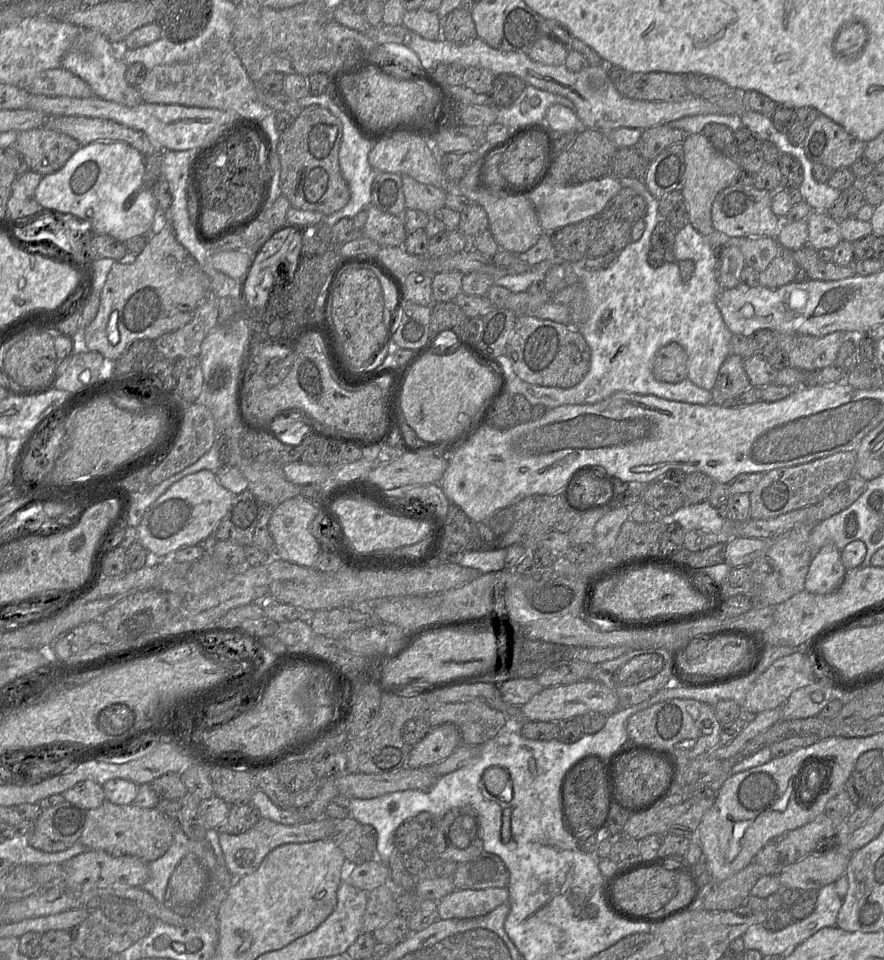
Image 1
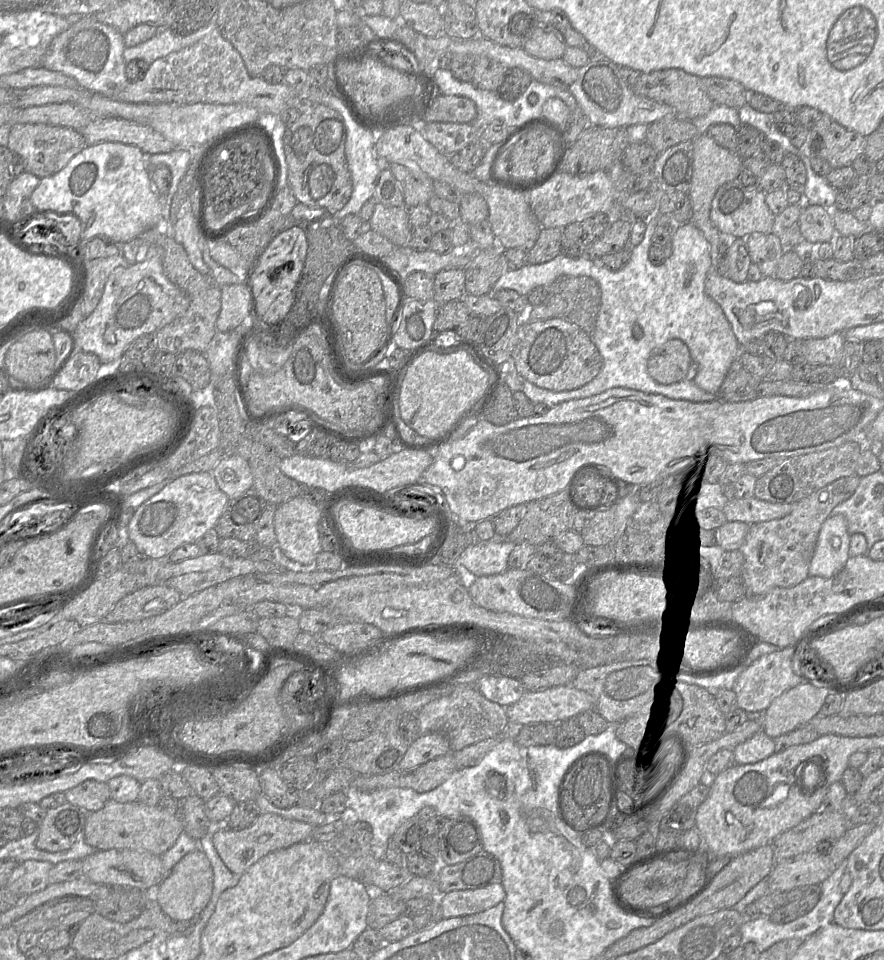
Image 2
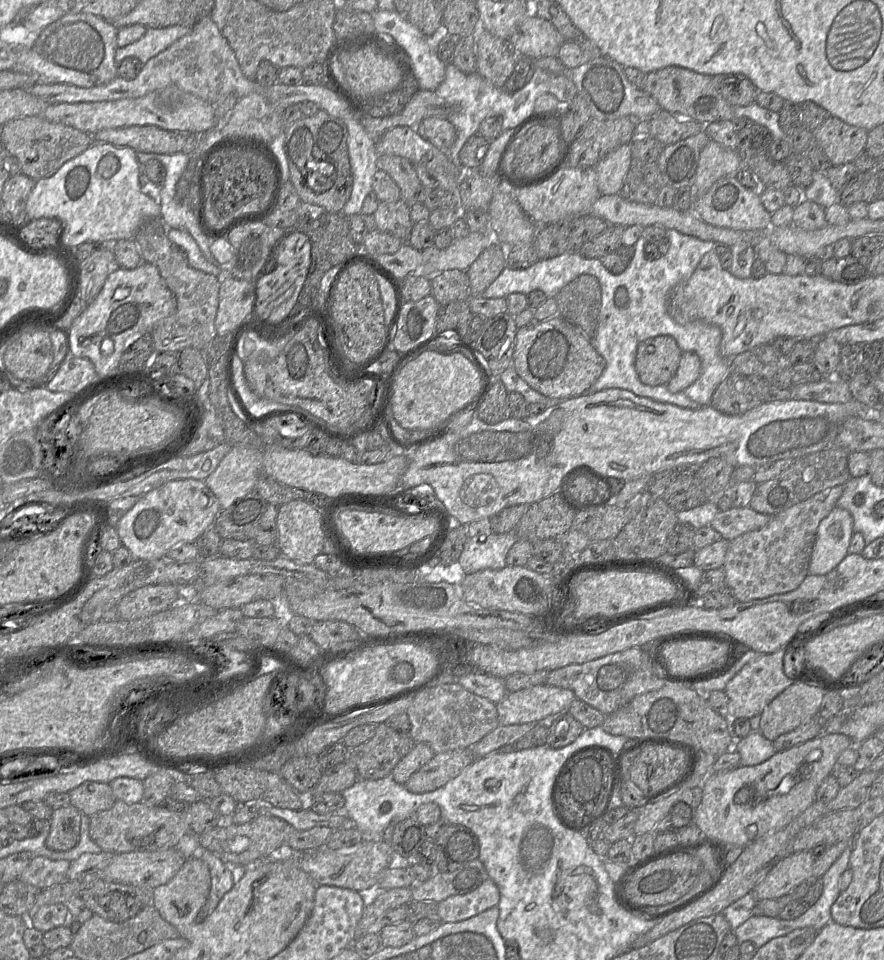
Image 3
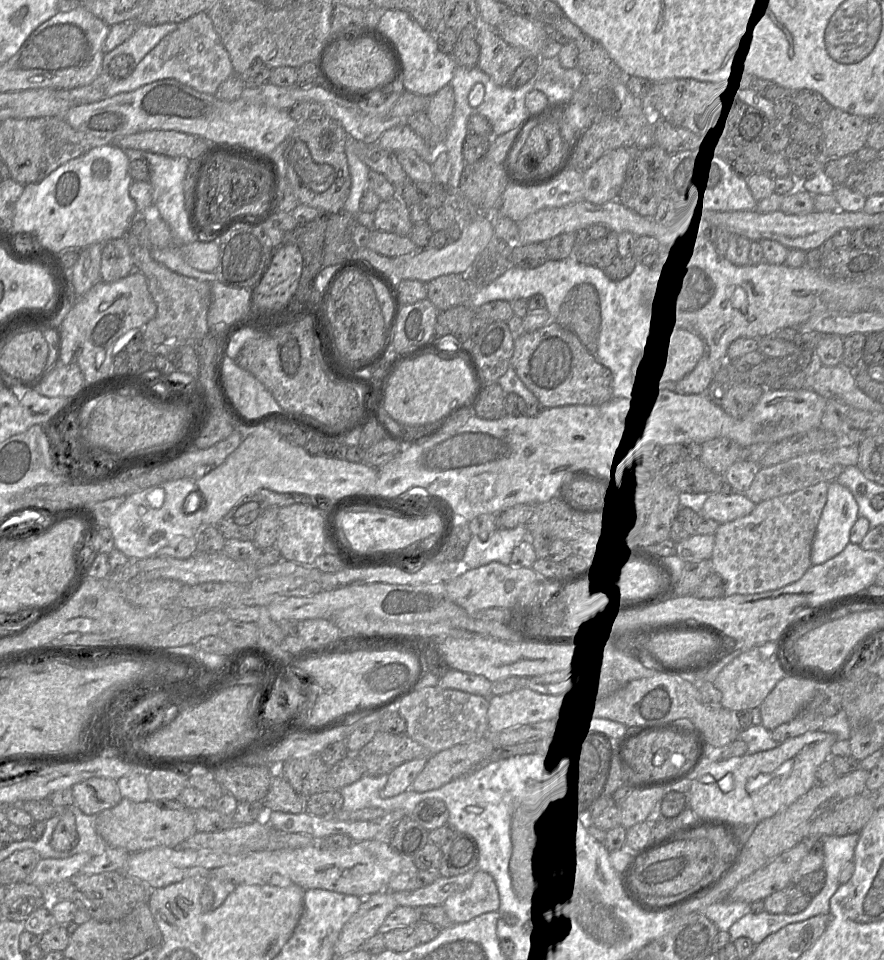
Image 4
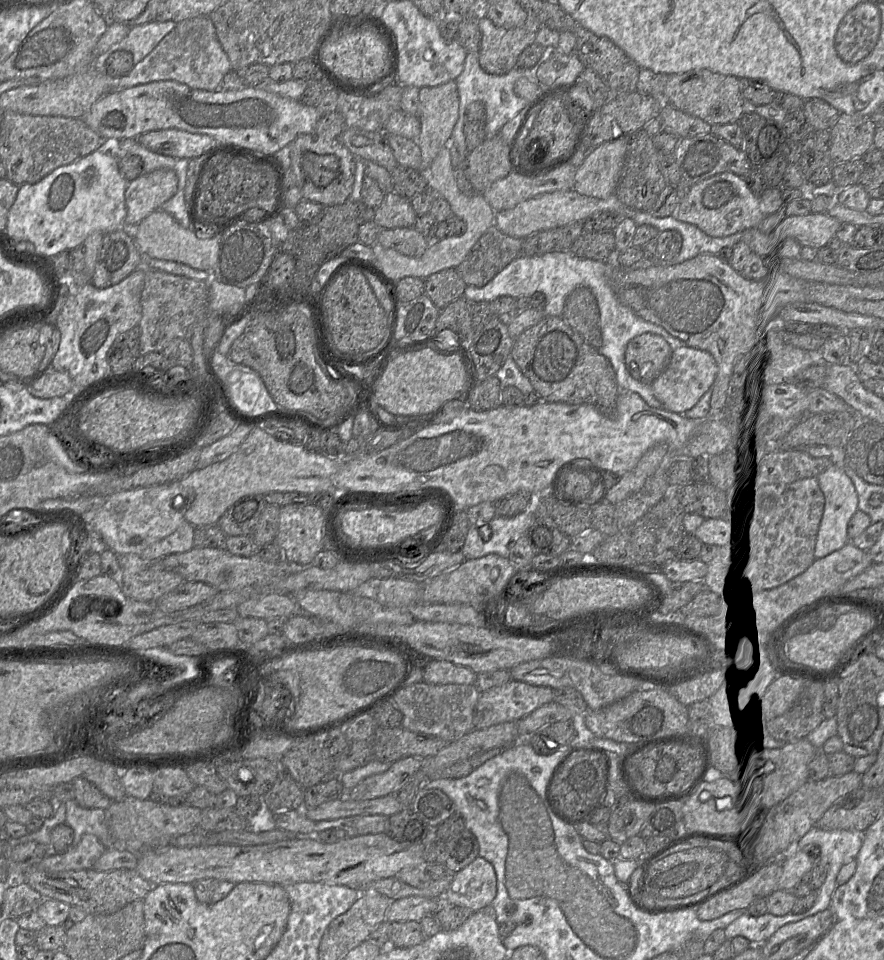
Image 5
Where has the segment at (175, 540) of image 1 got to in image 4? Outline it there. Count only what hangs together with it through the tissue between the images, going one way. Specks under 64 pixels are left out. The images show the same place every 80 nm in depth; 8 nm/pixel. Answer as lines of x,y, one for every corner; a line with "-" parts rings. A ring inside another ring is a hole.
195,479
171,480
127,496
108,520
114,547
130,560
137,560
154,556
176,538
196,536
204,527
202,501
-
196,498
199,498
197,506

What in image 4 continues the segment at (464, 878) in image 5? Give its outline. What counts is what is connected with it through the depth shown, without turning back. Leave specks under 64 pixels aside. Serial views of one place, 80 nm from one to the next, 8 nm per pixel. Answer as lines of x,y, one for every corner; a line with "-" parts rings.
477,870
471,885
448,897
442,905
453,925
459,924
487,912
497,912
499,893
493,877

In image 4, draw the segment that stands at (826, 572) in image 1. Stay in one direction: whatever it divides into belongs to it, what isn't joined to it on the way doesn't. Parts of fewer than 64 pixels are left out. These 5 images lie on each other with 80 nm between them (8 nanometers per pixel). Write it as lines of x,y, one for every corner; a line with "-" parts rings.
837,480
828,482
827,501
811,547
812,565
823,564
845,549
858,517
858,504
851,491

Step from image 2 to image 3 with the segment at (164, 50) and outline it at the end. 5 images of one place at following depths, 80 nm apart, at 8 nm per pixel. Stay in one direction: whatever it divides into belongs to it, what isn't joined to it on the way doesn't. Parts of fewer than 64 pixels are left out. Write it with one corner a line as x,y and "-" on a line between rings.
173,25
162,28
148,28
142,38
128,44
127,46
117,48
115,52
115,63
127,57
137,58
146,63
149,59
157,56
166,50
174,42
189,34
192,27
183,25

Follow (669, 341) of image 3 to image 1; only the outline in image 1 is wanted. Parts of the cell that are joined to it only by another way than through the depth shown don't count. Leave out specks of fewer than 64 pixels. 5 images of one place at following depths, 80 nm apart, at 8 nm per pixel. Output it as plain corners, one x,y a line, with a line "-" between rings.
678,343
662,346
652,360
652,373
660,382
680,383
688,378
689,358

